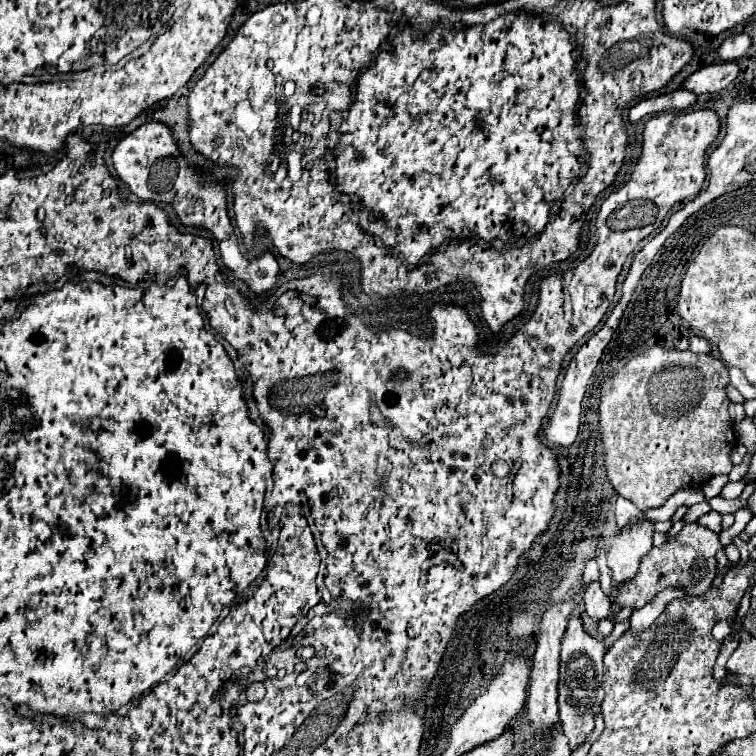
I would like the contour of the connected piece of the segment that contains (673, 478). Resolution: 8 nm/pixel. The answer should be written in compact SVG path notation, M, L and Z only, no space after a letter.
M650 347L650 349L642 351L640 355L630 359L628 365L620 373L616 373L608 383L604 383L602 403L600 403L600 433L602 433L602 443L604 443L604 449L606 449L606 471L608 471L608 479L612 481L614 489L622 497L632 501L640 511L648 511L648 509L654 509L654 507L662 507L666 503L666 499L670 495L674 495L684 485L690 485L690 483L702 485L704 481L708 481L714 475L730 473L730 469L732 469L730 451L736 445L736 433L734 433L732 419L728 415L728 405L730 405L730 399L726 395L728 383L730 383L728 363L720 361L718 357L696 355L692 351L670 351L670 349L662 349L662 347Z

